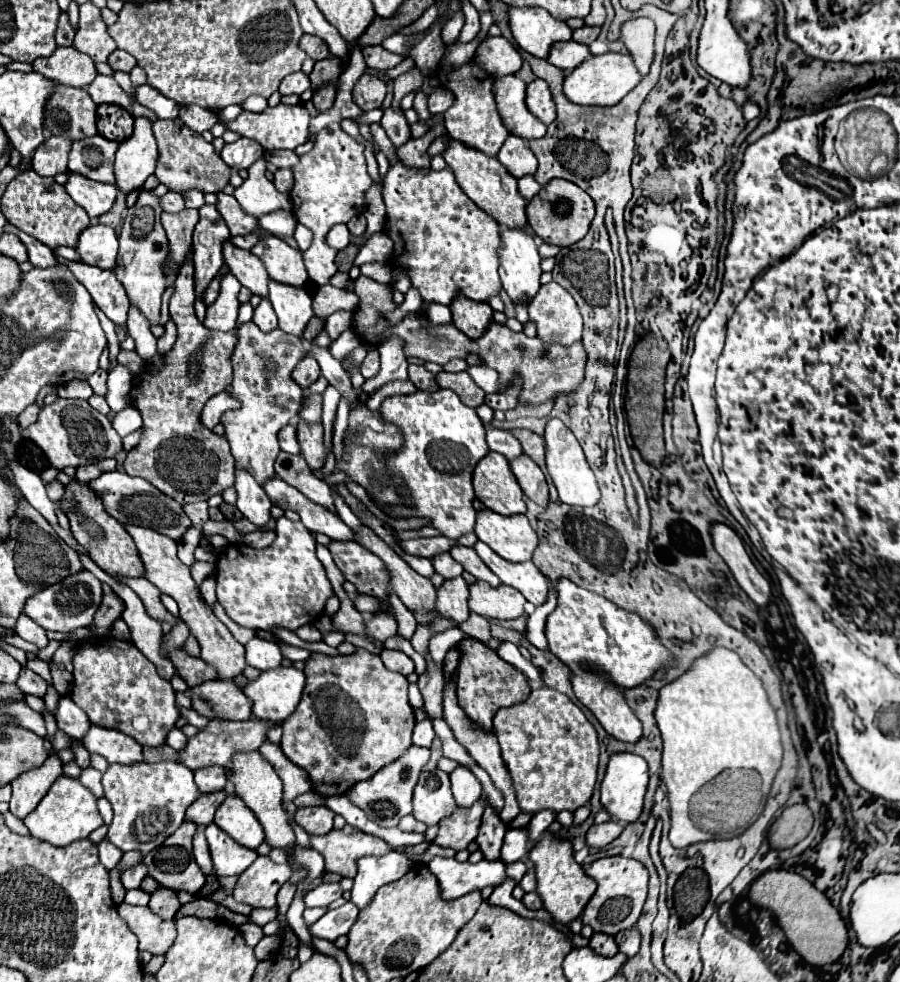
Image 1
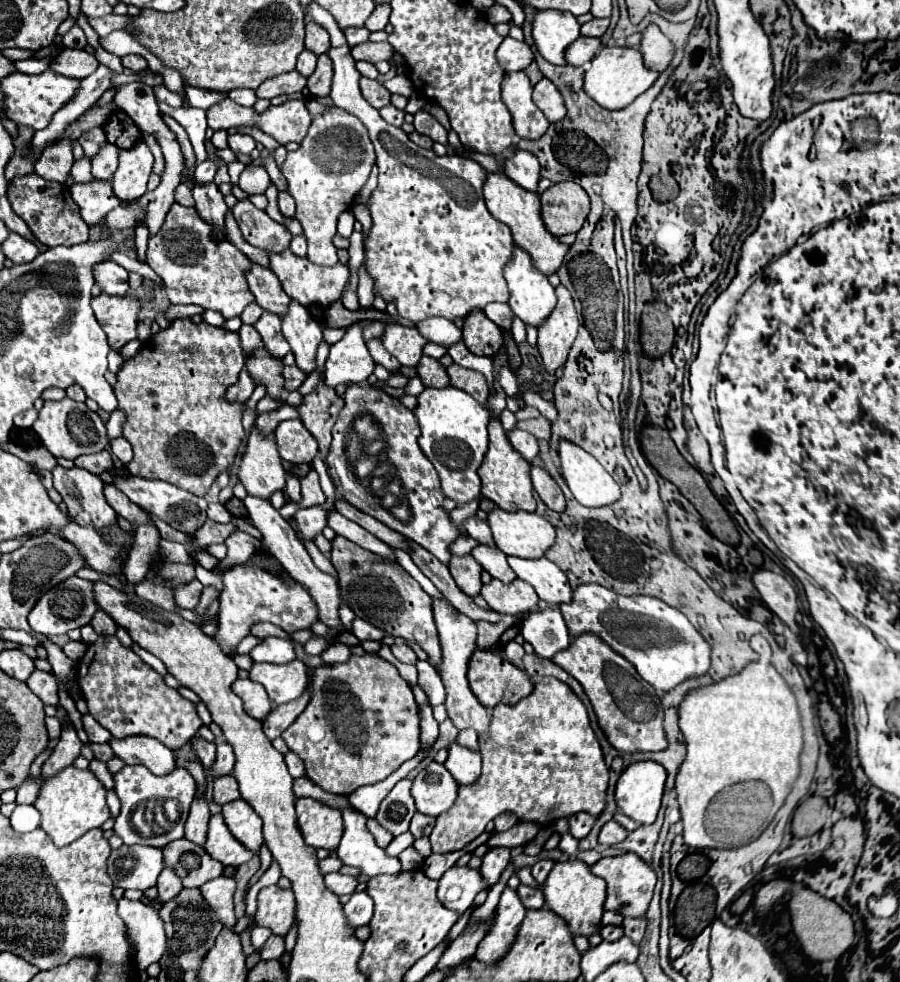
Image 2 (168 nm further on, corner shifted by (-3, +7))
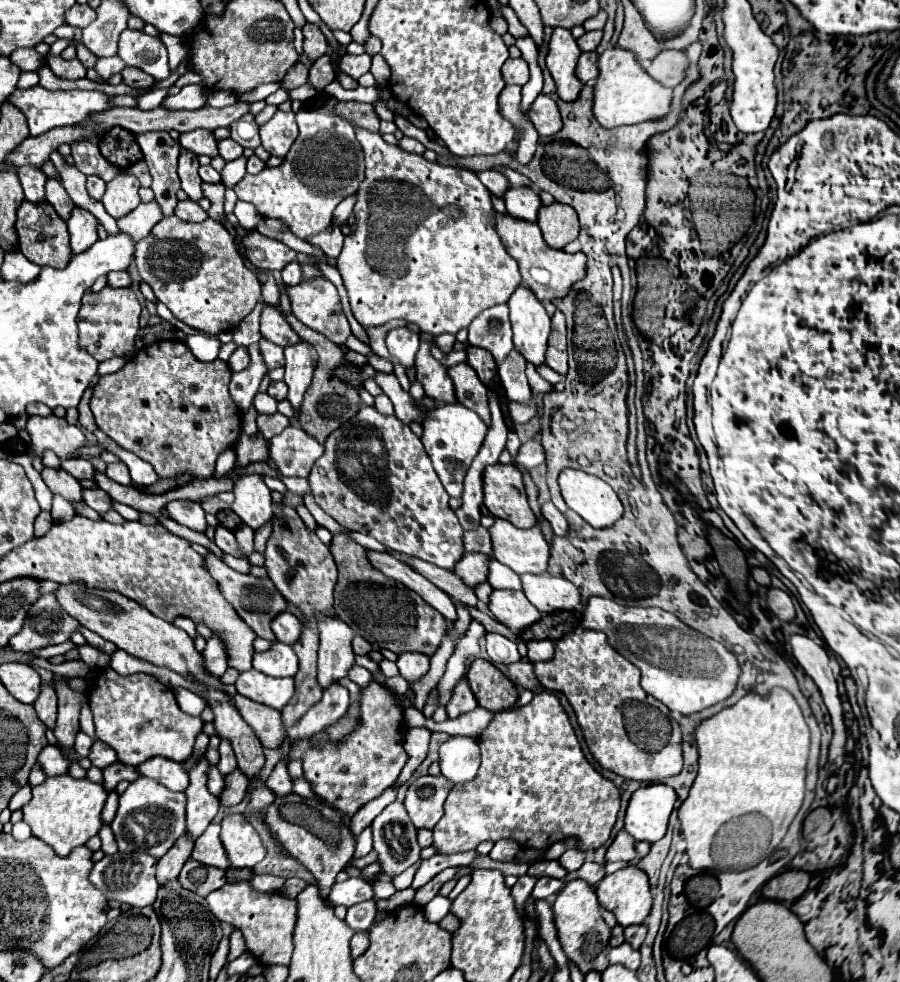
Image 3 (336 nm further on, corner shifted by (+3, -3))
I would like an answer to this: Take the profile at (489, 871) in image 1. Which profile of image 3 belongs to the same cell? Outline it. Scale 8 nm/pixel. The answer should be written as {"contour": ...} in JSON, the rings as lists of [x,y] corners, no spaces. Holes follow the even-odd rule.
{"contour":[[[437,894],[429,904],[425,904],[425,914],[429,920],[433,922],[441,922],[449,912],[451,912],[451,906],[453,906],[453,900],[449,896],[441,896]]]}

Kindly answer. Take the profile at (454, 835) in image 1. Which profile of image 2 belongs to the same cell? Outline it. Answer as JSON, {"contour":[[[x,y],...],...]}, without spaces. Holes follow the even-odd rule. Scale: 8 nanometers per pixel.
{"contour":[[[543,676],[535,684],[533,692],[517,704],[497,704],[493,708],[489,730],[485,736],[479,736],[479,752],[483,756],[483,772],[477,782],[459,786],[457,802],[445,814],[437,816],[437,824],[429,836],[433,852],[447,854],[465,848],[479,834],[483,834],[487,822],[503,812],[513,812],[521,822],[535,822],[545,828],[555,820],[573,816],[577,812],[587,812],[593,818],[599,818],[607,806],[605,796],[609,786],[609,770],[589,724],[587,710],[575,692],[553,676]]]}

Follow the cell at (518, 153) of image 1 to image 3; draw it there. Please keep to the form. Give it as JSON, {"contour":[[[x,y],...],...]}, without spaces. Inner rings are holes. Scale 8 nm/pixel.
{"contour":[[[519,186],[519,188],[507,188],[505,196],[503,196],[505,204],[507,204],[507,212],[515,218],[523,218],[523,220],[537,220],[537,210],[541,206],[539,194],[533,192],[529,186]]]}

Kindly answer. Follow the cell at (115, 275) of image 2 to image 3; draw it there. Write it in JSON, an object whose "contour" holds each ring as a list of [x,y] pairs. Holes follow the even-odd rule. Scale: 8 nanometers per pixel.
{"contour":[[[111,272],[107,274],[107,286],[111,288],[123,288],[123,286],[129,286],[131,284],[131,278],[127,272]]]}

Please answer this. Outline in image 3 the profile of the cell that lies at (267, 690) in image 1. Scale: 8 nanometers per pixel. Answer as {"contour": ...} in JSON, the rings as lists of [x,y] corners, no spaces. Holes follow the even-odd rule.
{"contour":[[[253,668],[239,674],[235,688],[239,694],[277,710],[281,710],[295,694],[293,678],[273,678]]]}

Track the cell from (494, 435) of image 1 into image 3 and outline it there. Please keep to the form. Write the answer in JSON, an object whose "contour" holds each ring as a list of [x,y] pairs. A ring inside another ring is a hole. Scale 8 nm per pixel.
{"contour":[[[529,440],[525,444],[521,444],[517,456],[515,456],[515,464],[521,470],[531,470],[535,466],[539,466],[541,462],[545,462],[545,454],[543,454],[543,446],[535,440]]]}

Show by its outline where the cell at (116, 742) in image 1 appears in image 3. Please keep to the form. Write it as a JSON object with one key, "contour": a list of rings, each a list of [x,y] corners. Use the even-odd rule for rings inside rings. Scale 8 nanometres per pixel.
{"contour":[[[153,756],[153,758],[145,760],[143,764],[139,764],[135,770],[141,776],[157,780],[159,784],[163,784],[169,790],[185,792],[185,788],[187,788],[187,772],[183,770],[183,766],[179,762],[167,760],[163,756]]]}

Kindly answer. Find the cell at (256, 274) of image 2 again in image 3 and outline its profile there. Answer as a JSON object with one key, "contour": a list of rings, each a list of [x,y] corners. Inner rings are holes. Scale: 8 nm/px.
{"contour":[[[265,302],[261,312],[261,334],[279,346],[295,344],[295,340],[299,340],[295,330],[287,324],[283,312],[277,306],[265,304]]]}

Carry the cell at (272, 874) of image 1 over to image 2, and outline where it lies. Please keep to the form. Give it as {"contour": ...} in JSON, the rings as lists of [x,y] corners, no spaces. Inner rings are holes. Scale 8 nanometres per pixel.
{"contour":[[[269,886],[259,892],[255,924],[269,928],[275,936],[287,936],[295,922],[295,896],[291,890]]]}

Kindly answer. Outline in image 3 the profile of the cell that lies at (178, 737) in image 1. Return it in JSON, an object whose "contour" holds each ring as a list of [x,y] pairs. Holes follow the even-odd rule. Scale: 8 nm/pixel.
{"contour":[[[209,766],[207,770],[207,788],[217,796],[223,790],[223,776],[219,774],[217,766]]]}

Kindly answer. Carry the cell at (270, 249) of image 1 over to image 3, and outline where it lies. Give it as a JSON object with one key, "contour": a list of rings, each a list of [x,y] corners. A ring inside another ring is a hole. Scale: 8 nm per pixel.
{"contour":[[[317,276],[311,280],[301,280],[297,286],[285,286],[285,290],[291,300],[293,316],[297,320],[301,320],[305,326],[309,326],[315,332],[321,332],[323,336],[327,336],[335,344],[343,344],[349,338],[349,334],[351,334],[349,322],[341,310],[337,288],[329,280],[325,280],[323,276]]]}

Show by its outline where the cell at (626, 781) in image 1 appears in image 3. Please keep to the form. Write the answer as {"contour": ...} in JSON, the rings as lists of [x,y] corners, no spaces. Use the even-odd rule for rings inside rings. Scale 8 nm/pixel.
{"contour":[[[661,782],[637,788],[627,804],[625,830],[635,840],[645,840],[653,844],[655,840],[663,838],[675,800],[677,800],[675,790]]]}

